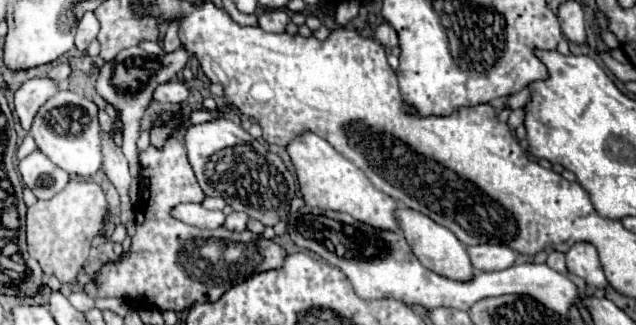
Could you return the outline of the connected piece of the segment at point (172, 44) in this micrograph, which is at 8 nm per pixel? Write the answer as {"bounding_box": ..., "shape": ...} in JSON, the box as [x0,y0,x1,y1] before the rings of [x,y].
{"bounding_box":[164,18,180,52],"shape":[[[174,18],[172,24],[168,26],[168,32],[166,32],[166,36],[164,36],[164,50],[166,50],[166,52],[174,52],[174,50],[180,46],[178,26],[180,26],[180,18]]]}

